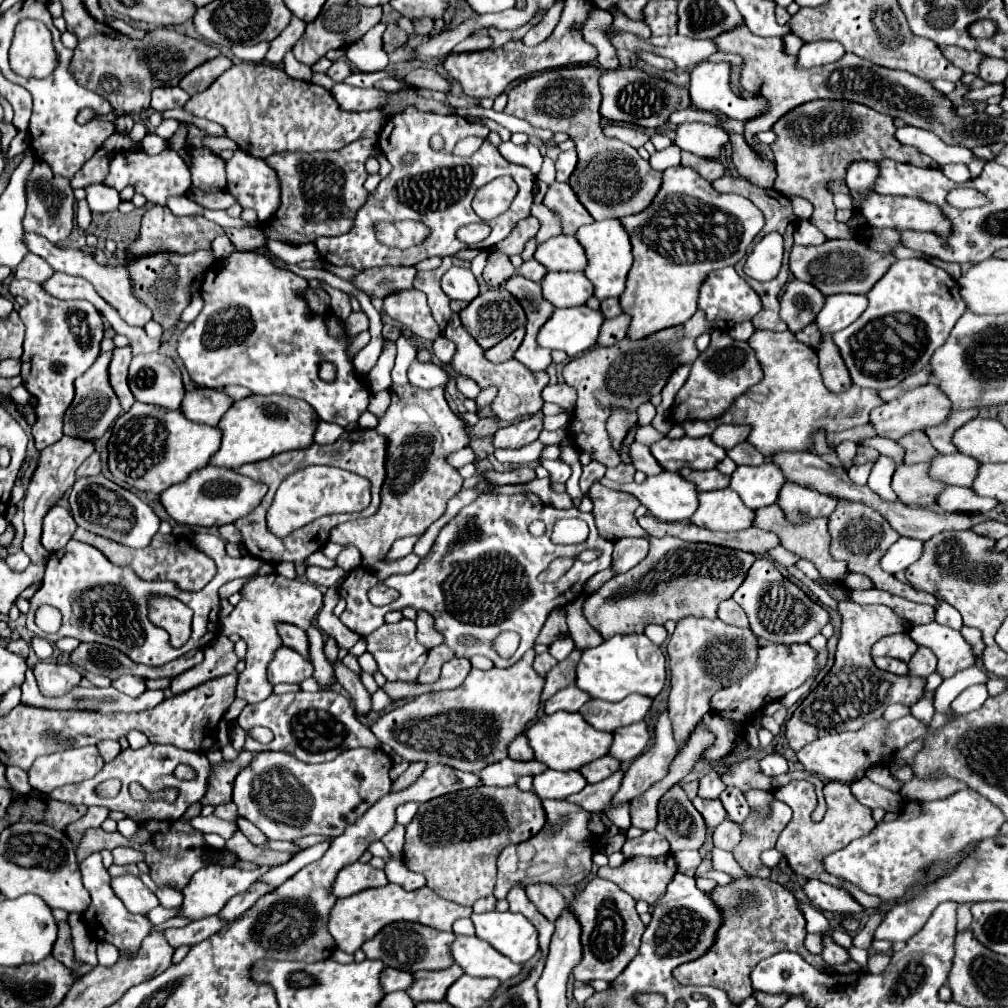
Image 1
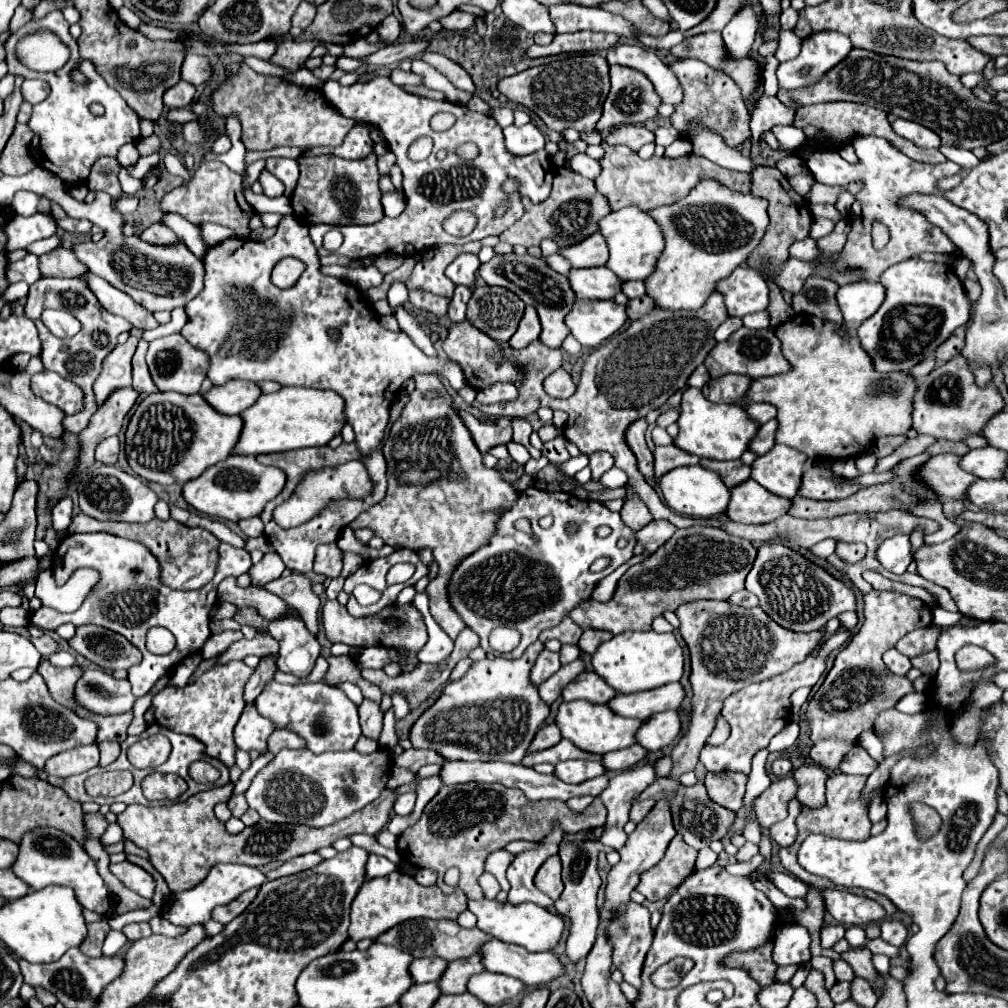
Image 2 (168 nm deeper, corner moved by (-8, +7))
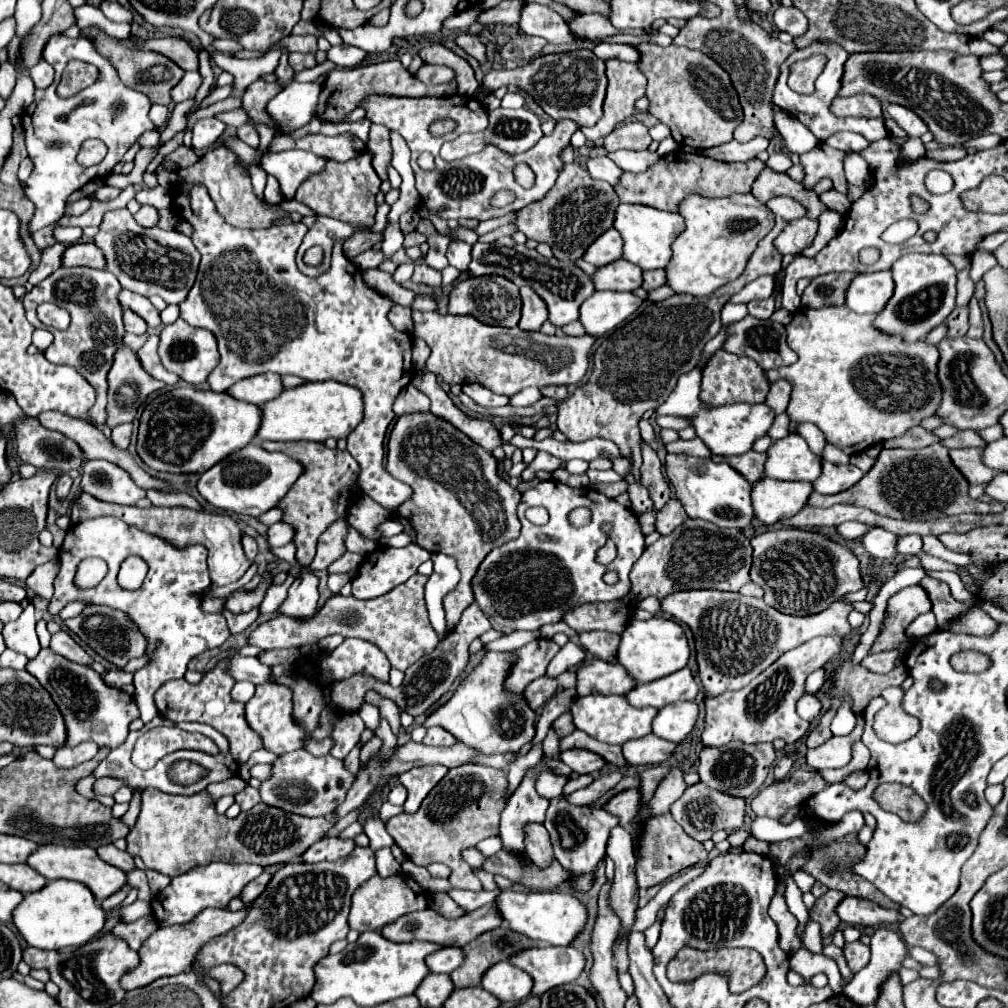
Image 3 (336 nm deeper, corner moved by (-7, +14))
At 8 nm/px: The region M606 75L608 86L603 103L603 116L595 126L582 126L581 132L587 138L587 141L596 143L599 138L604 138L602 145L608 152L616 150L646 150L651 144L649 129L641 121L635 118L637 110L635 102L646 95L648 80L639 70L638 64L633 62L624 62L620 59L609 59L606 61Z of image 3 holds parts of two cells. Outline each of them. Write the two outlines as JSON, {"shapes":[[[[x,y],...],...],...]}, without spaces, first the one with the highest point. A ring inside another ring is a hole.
{"shapes":[[[[609,59],[606,61],[606,75],[608,86],[603,103],[603,116],[595,126],[580,127],[587,141],[593,143],[596,143],[599,138],[601,139],[607,136],[608,133],[615,130],[616,126],[620,126],[622,123],[626,123],[626,121],[635,118],[637,114],[635,102],[646,95],[648,80],[647,77],[640,72],[637,63],[624,62],[620,59]]],[[[635,119],[628,120],[608,133],[604,137],[602,145],[607,153],[622,149],[646,150],[652,141],[649,129],[641,121]]]]}

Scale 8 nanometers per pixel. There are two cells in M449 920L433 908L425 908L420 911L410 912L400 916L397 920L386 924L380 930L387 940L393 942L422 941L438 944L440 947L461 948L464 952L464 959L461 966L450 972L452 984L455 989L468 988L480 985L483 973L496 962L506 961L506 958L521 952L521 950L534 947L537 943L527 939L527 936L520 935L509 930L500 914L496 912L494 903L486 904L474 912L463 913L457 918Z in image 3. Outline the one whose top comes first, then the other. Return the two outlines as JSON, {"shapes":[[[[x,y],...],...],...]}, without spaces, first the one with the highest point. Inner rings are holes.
{"shapes":[[[[493,902],[486,904],[482,908],[478,908],[478,910],[474,912],[469,912],[469,914],[463,913],[463,915],[452,919],[453,920],[449,920],[449,918],[440,914],[439,911],[428,907],[400,916],[397,920],[386,924],[386,926],[380,930],[380,934],[383,934],[384,938],[387,938],[387,940],[398,943],[422,941],[438,944],[440,947],[462,949],[476,938],[479,938],[479,936],[482,936],[482,934],[485,934],[485,932],[490,932],[504,924],[504,920],[500,919],[500,914],[496,912]]],[[[508,925],[485,932],[467,946],[462,948],[464,959],[461,966],[450,972],[455,989],[468,988],[480,985],[483,973],[496,962],[506,961],[506,958],[534,947],[536,941],[527,939],[509,930]]]]}

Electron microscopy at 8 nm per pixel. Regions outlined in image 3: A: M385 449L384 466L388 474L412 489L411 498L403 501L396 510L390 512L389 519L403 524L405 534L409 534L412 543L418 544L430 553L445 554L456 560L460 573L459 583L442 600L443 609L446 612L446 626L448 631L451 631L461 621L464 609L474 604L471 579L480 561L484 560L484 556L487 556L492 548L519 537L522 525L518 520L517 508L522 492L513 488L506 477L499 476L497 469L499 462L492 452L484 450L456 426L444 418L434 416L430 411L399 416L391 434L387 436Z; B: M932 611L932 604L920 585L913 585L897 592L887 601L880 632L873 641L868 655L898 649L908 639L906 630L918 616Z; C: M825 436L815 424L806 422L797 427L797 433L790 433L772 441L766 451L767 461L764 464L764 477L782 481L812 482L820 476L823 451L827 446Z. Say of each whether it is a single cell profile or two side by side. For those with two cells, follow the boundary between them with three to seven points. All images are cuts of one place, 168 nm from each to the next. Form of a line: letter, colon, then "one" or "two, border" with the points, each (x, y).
A: one
B: one
C: two, border (797, 433), (808, 446), (821, 459)

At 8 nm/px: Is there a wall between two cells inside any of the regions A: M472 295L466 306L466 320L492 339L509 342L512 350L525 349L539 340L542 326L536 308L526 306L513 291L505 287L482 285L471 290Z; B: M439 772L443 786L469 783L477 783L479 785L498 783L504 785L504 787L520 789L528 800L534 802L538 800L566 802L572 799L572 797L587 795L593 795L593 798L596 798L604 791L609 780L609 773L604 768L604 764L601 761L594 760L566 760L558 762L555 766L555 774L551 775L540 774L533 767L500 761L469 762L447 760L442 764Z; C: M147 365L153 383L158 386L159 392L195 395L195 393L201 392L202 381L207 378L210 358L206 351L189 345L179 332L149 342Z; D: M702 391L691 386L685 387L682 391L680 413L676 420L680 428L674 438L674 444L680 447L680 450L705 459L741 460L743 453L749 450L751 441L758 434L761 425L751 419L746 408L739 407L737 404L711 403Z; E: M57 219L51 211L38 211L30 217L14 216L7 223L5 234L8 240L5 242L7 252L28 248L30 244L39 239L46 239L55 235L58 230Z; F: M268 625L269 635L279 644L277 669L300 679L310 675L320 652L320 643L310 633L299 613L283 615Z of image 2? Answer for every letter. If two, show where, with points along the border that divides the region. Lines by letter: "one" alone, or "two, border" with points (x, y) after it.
A: two, border (527, 306), (523, 310), (523, 315), (519, 320), (516, 330), (508, 339), (509, 341)
B: two, border (607, 773), (578, 783), (566, 782), (557, 778), (555, 774)
C: one
D: one
E: one
F: one

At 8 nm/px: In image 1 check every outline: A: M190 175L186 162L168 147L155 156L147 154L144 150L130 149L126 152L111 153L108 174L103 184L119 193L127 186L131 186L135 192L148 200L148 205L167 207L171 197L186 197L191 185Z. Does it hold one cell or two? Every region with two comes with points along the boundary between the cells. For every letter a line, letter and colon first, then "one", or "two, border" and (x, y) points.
A: one

